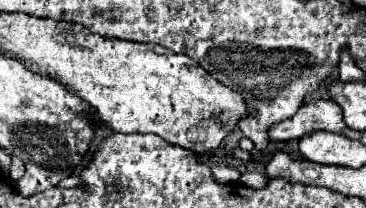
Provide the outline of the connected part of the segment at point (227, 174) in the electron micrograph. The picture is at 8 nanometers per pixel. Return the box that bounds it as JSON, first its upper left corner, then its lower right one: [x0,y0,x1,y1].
[212,165,240,183]

